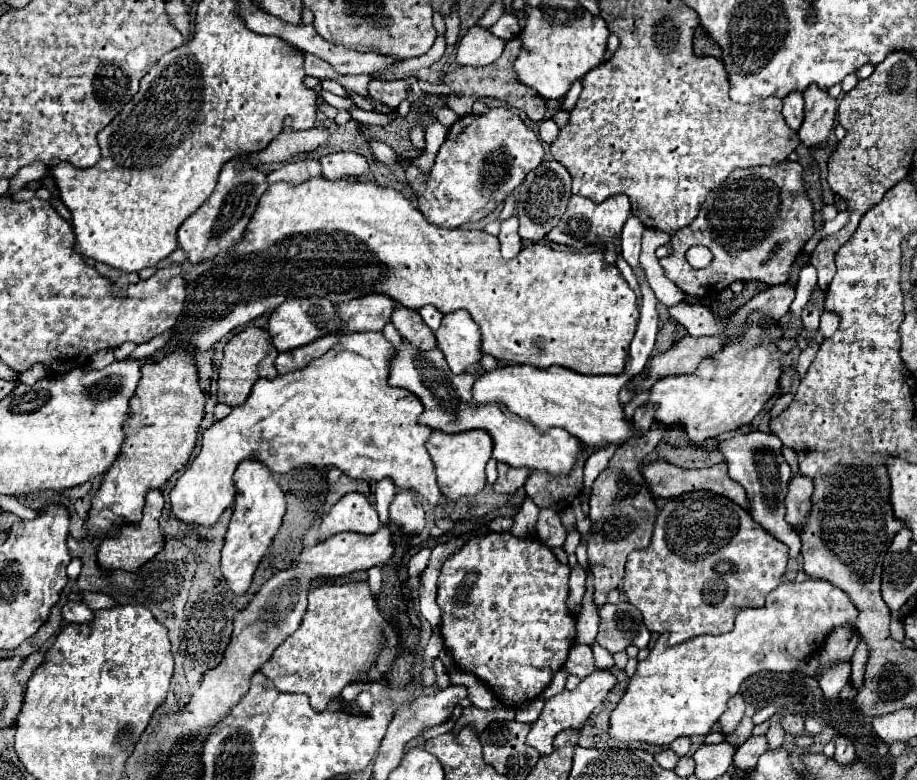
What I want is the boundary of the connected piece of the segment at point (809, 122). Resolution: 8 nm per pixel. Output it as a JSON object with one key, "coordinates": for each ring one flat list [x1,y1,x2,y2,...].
{"coordinates":[[812,84,804,92,804,100,806,100,806,108,804,108,806,116,802,128,798,130,800,140,804,146,824,144,834,126,838,104,826,90,820,90,816,84]]}

